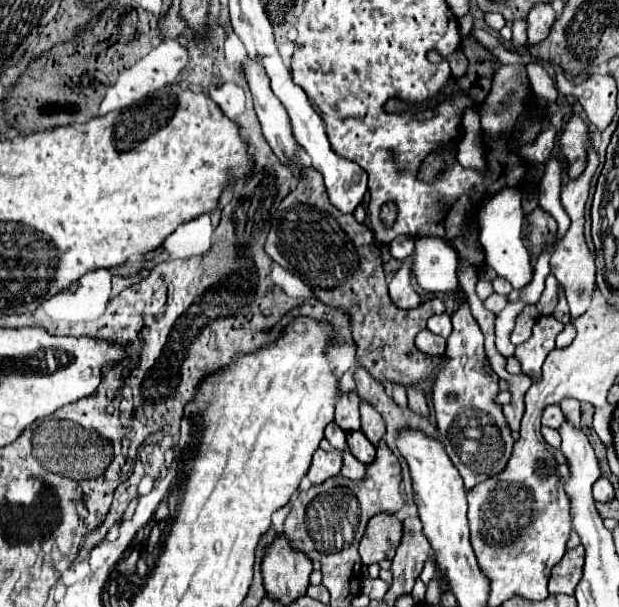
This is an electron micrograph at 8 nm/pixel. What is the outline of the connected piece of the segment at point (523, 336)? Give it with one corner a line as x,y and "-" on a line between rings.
526,306
520,312
520,316
516,318
516,328
514,328
512,336
510,336
510,340
512,340
514,346
520,346
524,340
528,340
528,336
532,336
532,326
536,324
538,316
540,314
538,314
536,306

